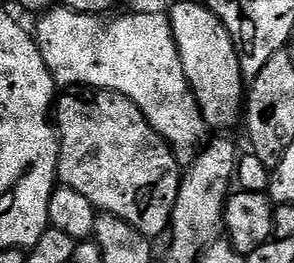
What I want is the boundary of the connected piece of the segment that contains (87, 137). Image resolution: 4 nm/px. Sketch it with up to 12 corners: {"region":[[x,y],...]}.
{"region":[[114,90],[55,102],[57,177],[144,238],[183,166]]}

